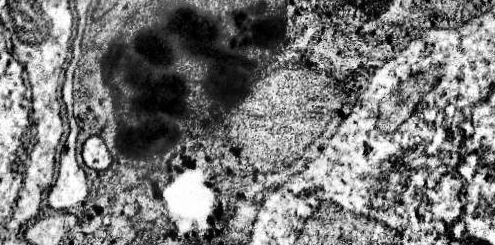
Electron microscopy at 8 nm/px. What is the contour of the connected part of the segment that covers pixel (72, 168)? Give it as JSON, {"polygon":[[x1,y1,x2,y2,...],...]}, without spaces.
{"polygon":[[66,77,62,85,62,101,68,109,68,119,70,119,70,133,66,137,66,147,60,157,60,167,58,167,58,179,52,185,48,193,48,205,58,211,66,211,70,207,76,207,84,203,88,197,88,187,86,187,86,173,76,161,76,137,78,137,78,123,72,115,72,77]]}

